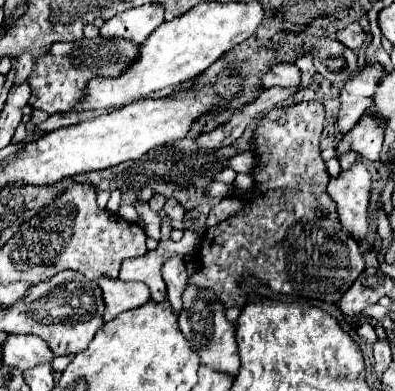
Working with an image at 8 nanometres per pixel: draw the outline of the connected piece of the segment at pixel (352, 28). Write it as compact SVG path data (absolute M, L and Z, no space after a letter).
M350 23L348 27L344 27L342 31L336 33L336 39L338 39L342 45L350 47L352 51L356 51L356 49L362 47L364 37L366 37L366 35L364 35L364 31L362 31L362 27L360 27L358 23Z

